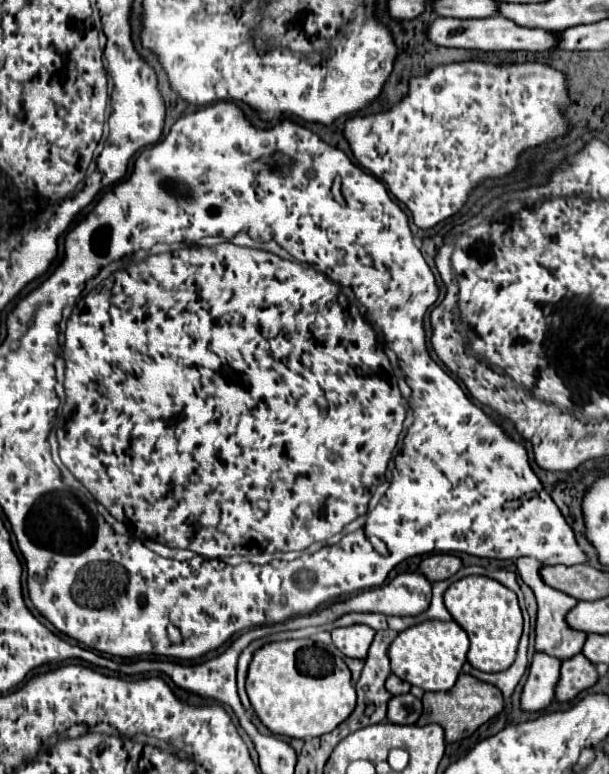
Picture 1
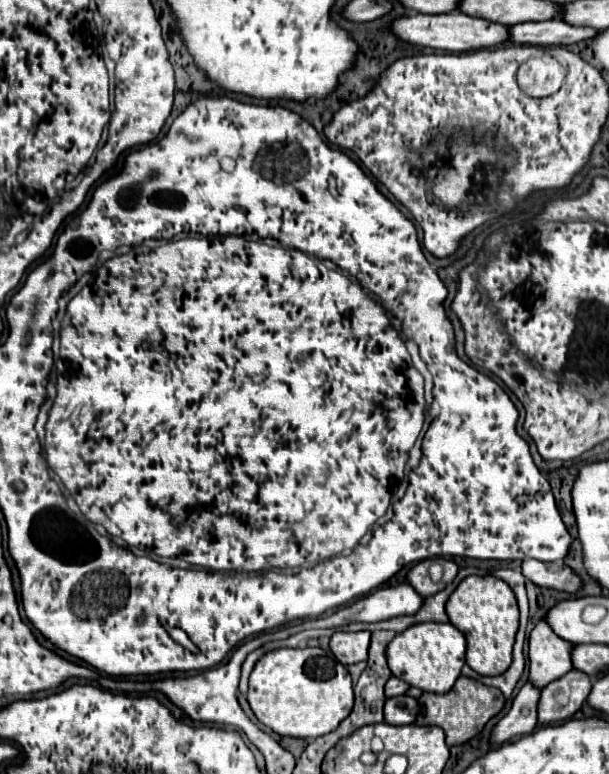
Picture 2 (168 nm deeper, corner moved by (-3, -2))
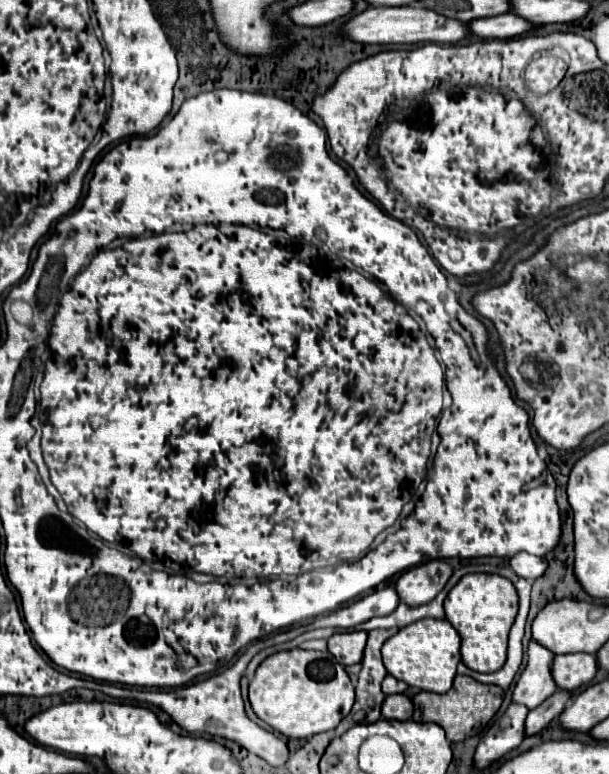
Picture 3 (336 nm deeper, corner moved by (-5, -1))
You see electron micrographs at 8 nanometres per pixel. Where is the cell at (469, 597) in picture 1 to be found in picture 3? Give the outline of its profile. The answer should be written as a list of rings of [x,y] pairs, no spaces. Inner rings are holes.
[[[466,574],[444,600],[446,620],[462,638],[462,662],[476,672],[496,672],[506,662],[508,634],[518,614],[518,594],[510,580],[498,574]]]

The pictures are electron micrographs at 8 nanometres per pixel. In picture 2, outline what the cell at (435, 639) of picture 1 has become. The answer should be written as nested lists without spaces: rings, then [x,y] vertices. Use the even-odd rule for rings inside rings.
[[[416,623],[408,631],[402,631],[386,647],[386,659],[392,675],[406,681],[412,687],[432,693],[448,693],[454,681],[460,677],[464,665],[466,639],[452,623]]]

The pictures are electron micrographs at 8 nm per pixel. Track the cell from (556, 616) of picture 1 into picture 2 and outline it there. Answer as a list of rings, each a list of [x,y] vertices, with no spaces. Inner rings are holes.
[[[540,621],[528,637],[528,681],[536,689],[544,689],[548,683],[560,679],[572,669],[570,661],[572,645],[560,641],[560,637],[552,635],[546,621]]]

